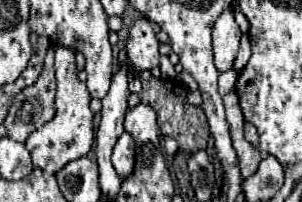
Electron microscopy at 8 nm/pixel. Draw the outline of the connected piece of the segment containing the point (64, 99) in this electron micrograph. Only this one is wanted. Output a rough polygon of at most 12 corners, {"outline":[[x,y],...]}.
{"outline":[[56,47],[54,119],[26,139],[58,173],[94,143],[90,93],[74,51]]}

